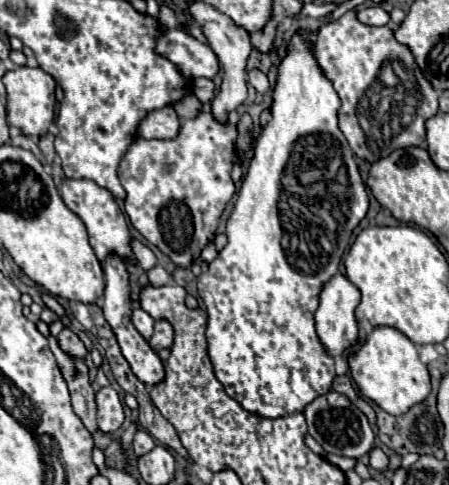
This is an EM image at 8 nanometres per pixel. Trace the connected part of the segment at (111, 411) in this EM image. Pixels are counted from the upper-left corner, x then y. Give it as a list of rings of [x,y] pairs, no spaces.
[[[111,385],[99,389],[97,395],[95,395],[95,401],[97,401],[99,429],[105,431],[105,433],[117,431],[123,423],[123,403],[117,397],[115,389]]]

